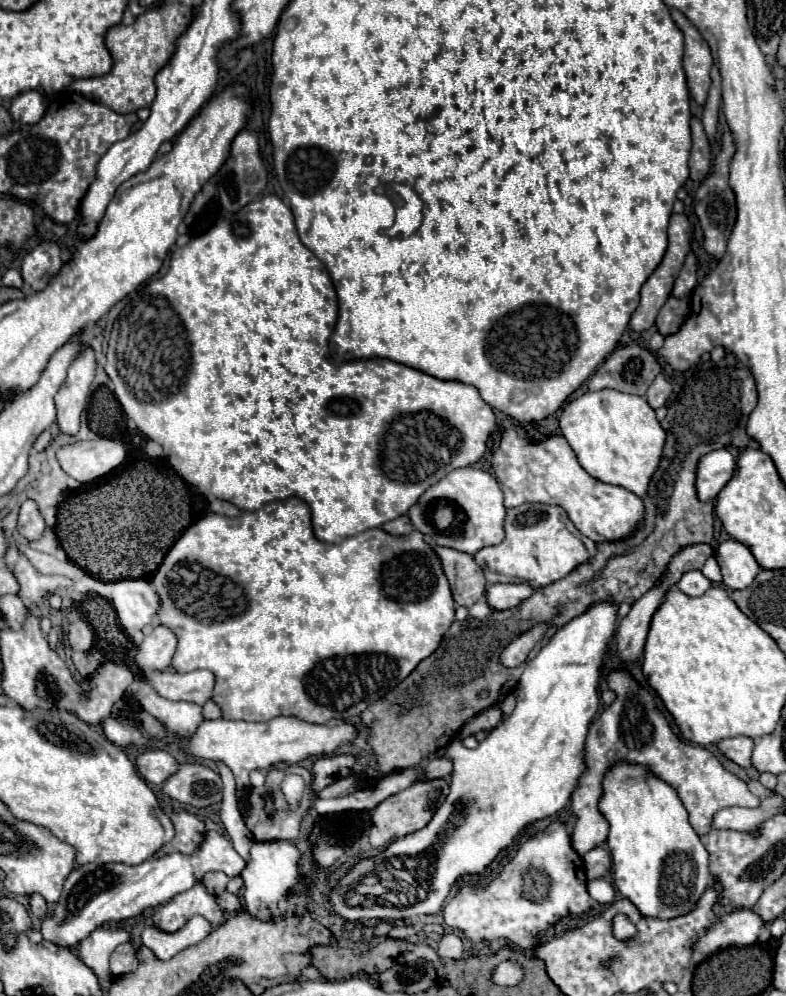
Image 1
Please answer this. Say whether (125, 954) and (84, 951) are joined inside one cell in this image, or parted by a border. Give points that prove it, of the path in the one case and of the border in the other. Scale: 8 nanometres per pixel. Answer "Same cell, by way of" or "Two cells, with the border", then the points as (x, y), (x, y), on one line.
Two cells, with the border (115, 977), (109, 966), (111, 954), (114, 952), (114, 949), (116, 949), (118, 945), (121, 945), (122, 943), (127, 943), (130, 940)

